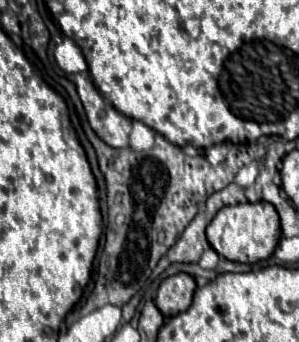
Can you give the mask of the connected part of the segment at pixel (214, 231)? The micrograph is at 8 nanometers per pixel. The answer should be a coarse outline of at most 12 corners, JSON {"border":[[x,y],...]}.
{"border":[[271,203],[223,207],[207,241],[225,259],[257,263],[281,239]]}

